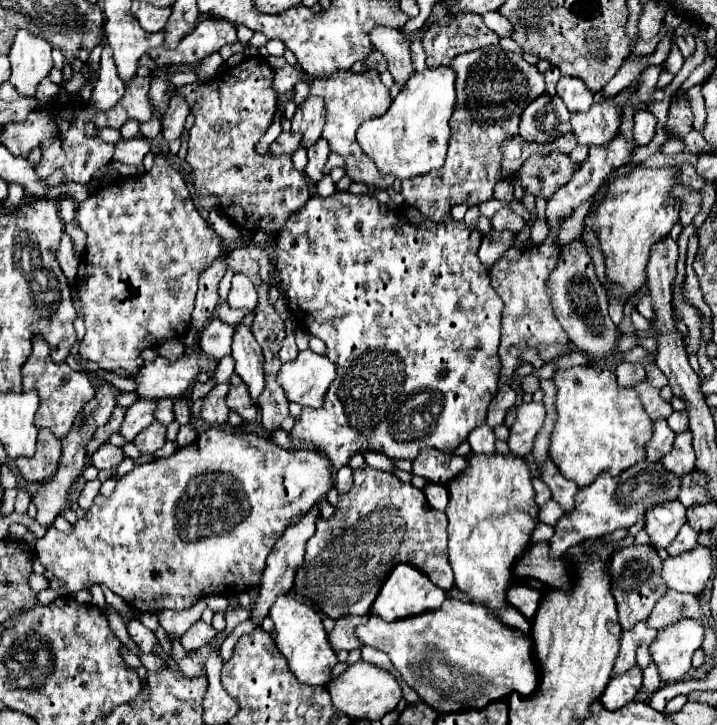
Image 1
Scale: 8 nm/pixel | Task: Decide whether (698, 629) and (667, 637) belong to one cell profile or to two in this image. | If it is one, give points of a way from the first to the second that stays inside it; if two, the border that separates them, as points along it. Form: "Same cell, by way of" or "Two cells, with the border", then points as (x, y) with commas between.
Same cell, by way of (682, 631)

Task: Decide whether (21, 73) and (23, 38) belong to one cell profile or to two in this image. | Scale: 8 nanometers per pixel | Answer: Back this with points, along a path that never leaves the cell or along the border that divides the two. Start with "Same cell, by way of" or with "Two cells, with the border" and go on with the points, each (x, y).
Same cell, by way of (23, 70)

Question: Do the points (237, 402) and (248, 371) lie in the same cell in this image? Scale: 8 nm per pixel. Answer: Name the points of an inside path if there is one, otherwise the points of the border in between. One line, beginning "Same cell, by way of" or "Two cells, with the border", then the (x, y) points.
Two cells, with the border (235, 373), (238, 376), (240, 376), (240, 378), (246, 383), (246, 386), (248, 386), (249, 395), (252, 397), (253, 401)

